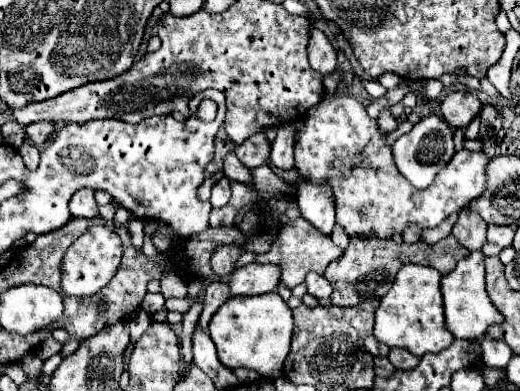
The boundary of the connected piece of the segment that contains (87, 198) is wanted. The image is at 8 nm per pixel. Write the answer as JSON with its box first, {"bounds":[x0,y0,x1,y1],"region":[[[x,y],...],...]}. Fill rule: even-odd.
{"bounds":[70,189,98,219],"region":[[[80,189],[74,193],[72,201],[70,201],[70,211],[74,217],[84,217],[84,219],[92,219],[98,215],[98,203],[94,199],[94,189]]]}

